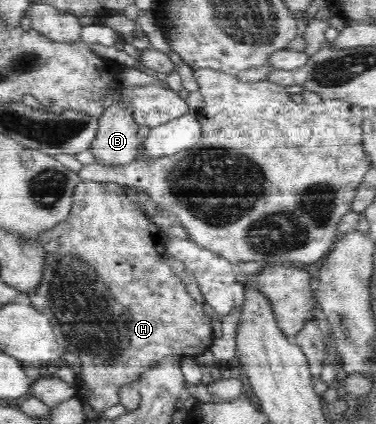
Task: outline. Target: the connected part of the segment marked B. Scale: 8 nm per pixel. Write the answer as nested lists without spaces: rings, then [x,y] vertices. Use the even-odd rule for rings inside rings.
[[[124,102],[113,103],[103,110],[98,123],[99,130],[89,147],[95,162],[101,166],[133,162],[141,140],[139,124],[134,121],[132,110]]]

